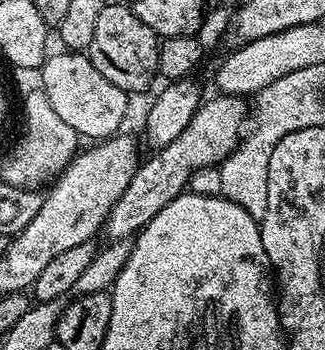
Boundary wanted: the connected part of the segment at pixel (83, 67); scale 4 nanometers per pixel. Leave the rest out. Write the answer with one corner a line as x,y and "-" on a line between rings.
61,50
58,56
50,55
39,69
40,87
51,102
55,114
77,131
78,137
108,138
118,131
121,119
129,112
130,93
124,92
115,82
107,82
99,70
80,52

